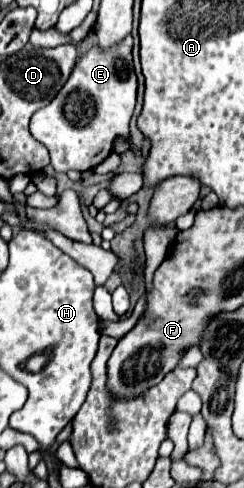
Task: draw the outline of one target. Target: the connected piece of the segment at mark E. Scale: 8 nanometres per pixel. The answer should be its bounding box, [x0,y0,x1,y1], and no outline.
[31,36,137,172]

